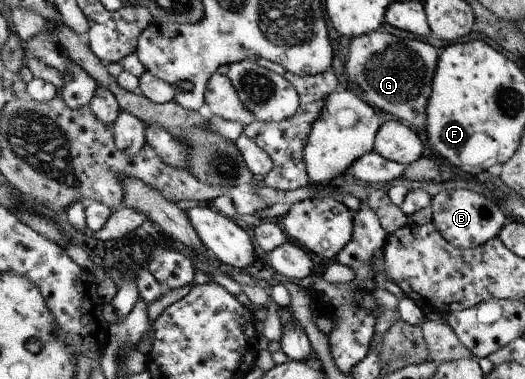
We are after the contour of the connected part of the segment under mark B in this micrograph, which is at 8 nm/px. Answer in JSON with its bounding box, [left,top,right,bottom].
[431,189,508,248]

